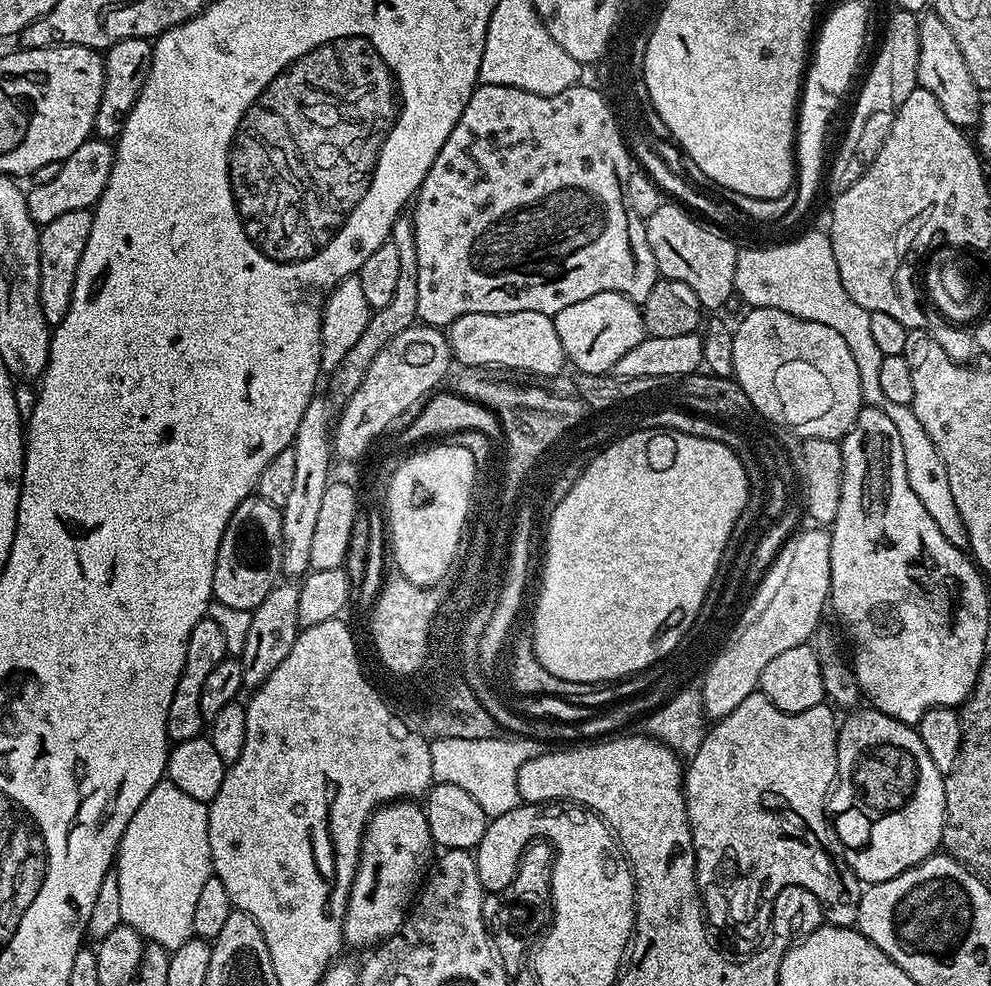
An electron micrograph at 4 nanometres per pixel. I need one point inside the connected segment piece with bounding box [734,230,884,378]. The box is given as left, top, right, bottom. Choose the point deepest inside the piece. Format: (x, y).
(800, 277)

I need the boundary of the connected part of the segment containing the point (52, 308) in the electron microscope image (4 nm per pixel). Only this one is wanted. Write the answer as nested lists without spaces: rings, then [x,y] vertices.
[[[87,208],[70,210],[54,222],[40,228],[40,281],[38,294],[42,314],[50,326],[58,325],[70,310],[70,298],[74,294],[74,278],[78,274],[78,262],[82,262],[82,250],[86,250],[86,238],[90,238],[92,212]]]

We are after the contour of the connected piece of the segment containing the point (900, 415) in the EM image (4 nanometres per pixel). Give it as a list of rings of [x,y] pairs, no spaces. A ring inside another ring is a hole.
[[[906,404],[883,405],[886,414],[890,414],[890,422],[898,429],[900,441],[902,441],[902,454],[906,457],[906,478],[910,478],[910,490],[918,494],[918,502],[926,506],[930,518],[934,518],[934,523],[954,546],[962,549],[968,548],[968,535],[964,529],[962,518],[958,514],[958,506],[954,506],[954,494],[950,494],[950,478],[946,478],[946,466],[930,438],[926,434],[926,429],[922,427],[922,422],[914,414],[911,406]]]

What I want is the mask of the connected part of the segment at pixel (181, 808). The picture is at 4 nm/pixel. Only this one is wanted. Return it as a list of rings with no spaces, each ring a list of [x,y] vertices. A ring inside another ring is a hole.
[[[166,778],[161,780],[158,786],[154,786],[154,790],[150,790],[150,794],[146,794],[142,806],[138,806],[138,810],[134,810],[134,818],[130,818],[130,822],[120,839],[120,846],[116,849],[114,869],[118,876],[119,905],[122,906],[121,918],[123,923],[130,925],[145,941],[162,946],[168,949],[169,953],[176,952],[187,940],[193,939],[194,909],[198,903],[202,886],[206,883],[206,878],[213,875],[210,838],[208,837],[208,804],[198,798],[190,798],[190,794],[178,790],[178,786],[174,786]]]

